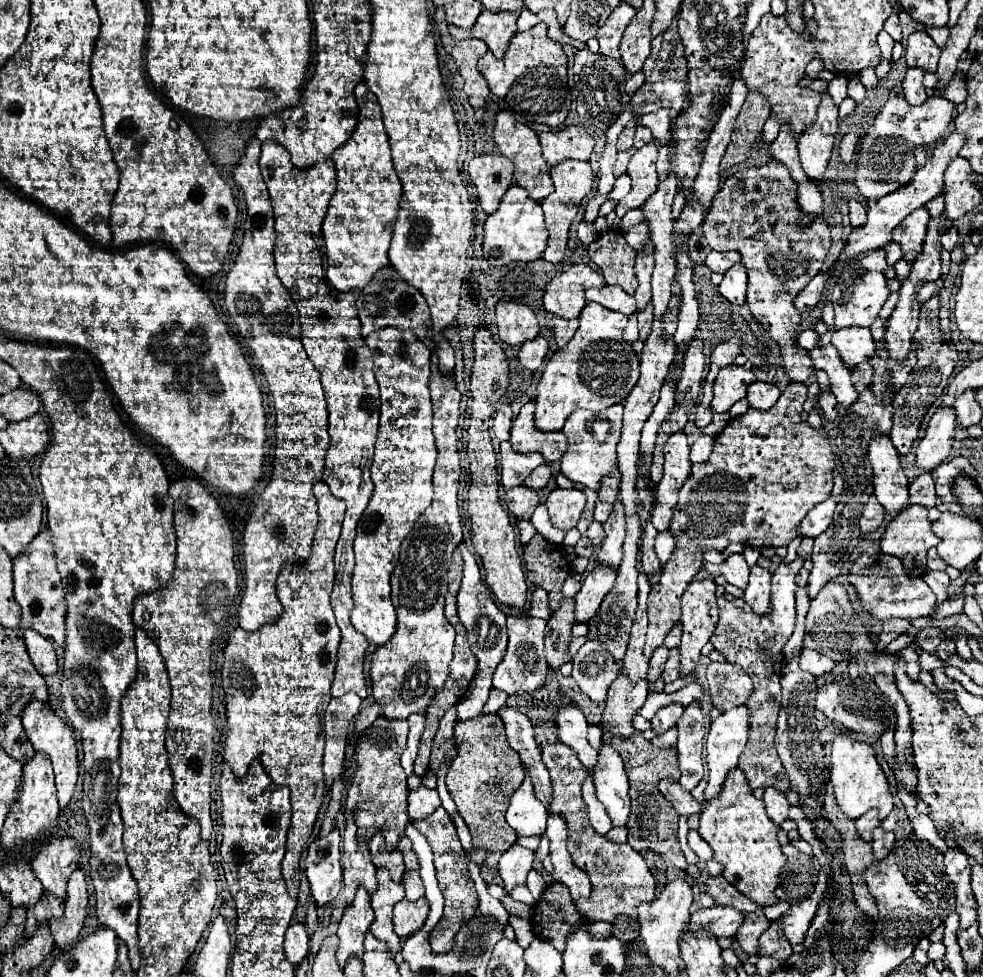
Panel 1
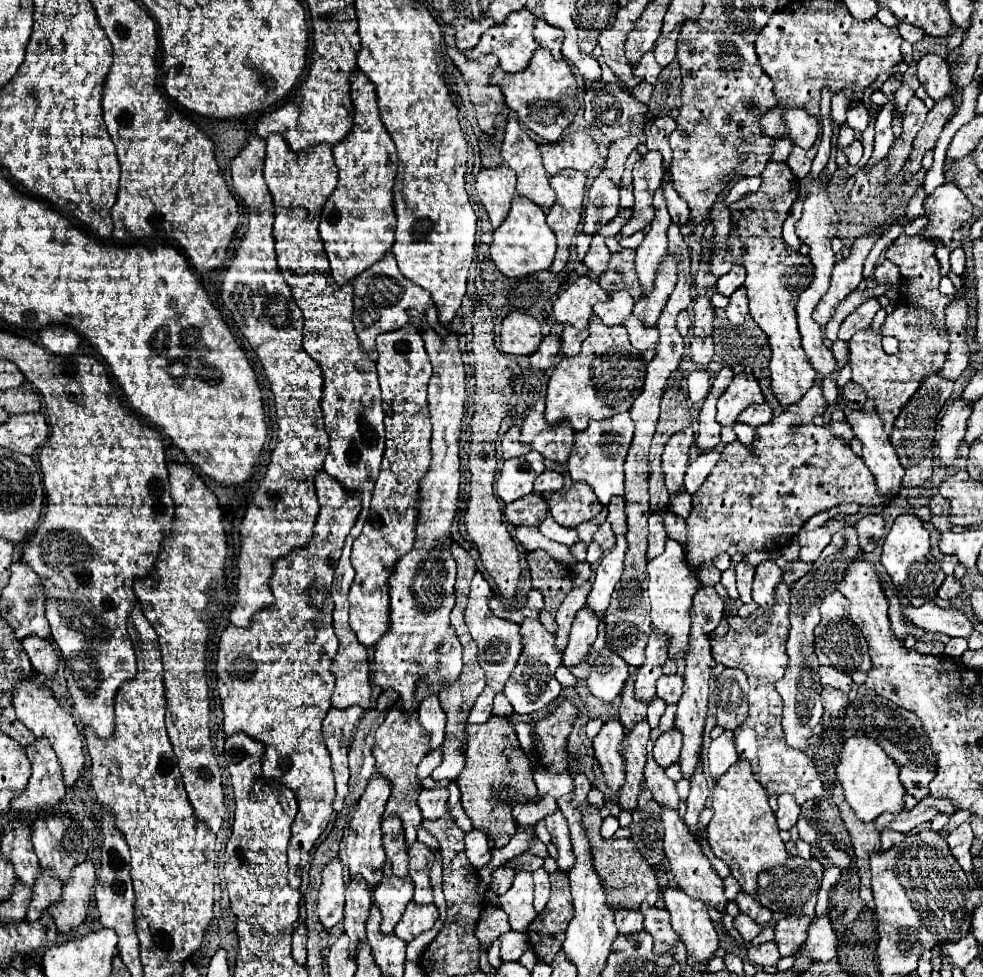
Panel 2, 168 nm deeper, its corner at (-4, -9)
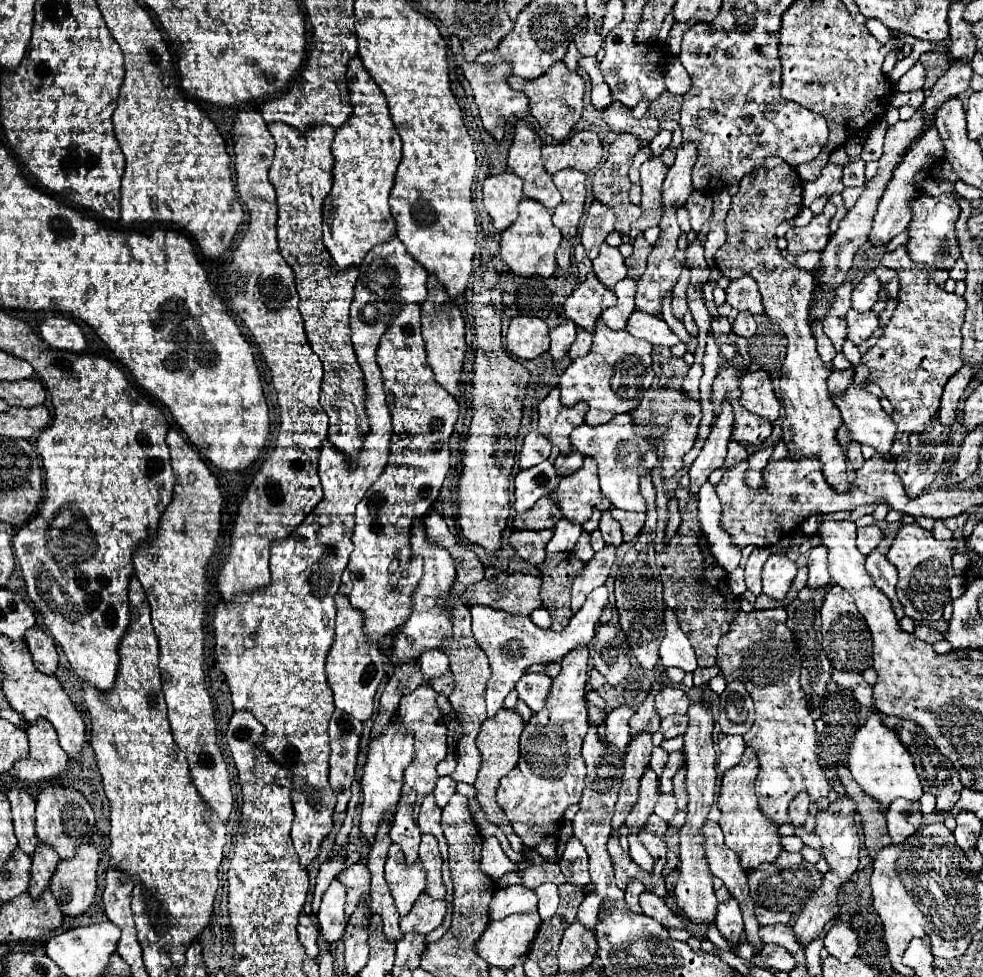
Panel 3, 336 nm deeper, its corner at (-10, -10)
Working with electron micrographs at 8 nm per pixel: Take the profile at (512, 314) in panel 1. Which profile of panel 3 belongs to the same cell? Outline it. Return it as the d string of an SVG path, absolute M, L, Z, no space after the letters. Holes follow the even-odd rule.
M514 317L508 327L506 347L512 357L536 359L550 347L548 325L538 317Z

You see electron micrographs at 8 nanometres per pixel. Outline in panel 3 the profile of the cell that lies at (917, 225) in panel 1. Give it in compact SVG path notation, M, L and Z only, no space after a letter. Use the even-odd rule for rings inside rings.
M906 245L884 253L880 263L894 269L900 277L898 307L878 343L862 355L862 363L870 367L870 381L878 383L884 397L894 405L892 419L896 421L896 437L892 455L898 457L908 449L908 435L924 431L926 423L936 415L946 381L962 365L960 329L964 323L966 301L944 289L948 279L946 269L914 263Z

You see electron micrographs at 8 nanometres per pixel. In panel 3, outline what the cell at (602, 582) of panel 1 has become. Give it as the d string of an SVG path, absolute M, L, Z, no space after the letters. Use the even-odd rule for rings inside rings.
M590 645L572 649L562 659L562 671L554 679L546 709L534 713L526 723L520 737L520 761L512 773L502 777L498 787L498 805L512 823L516 835L526 847L538 851L544 859L556 855L558 829L562 825L562 813L568 805L578 803L584 789L586 765L580 755L584 735L588 731L586 713L586 665L590 657Z

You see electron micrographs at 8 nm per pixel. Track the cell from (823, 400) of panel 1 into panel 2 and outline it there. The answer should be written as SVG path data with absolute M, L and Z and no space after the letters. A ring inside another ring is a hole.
M846 420L844 422L832 422L830 424L830 432L834 436L846 440L846 442L852 442L852 438L854 438L854 432L852 432L852 428L850 428L850 424Z

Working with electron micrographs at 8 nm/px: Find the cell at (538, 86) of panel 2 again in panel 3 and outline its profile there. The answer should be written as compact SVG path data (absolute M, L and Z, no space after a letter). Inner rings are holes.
M558 61L556 65L552 65L546 75L532 79L532 81L520 81L518 77L510 75L508 77L508 85L514 85L514 81L518 81L522 85L522 91L526 93L528 101L530 101L530 113L534 115L534 119L540 123L540 127L556 141L564 141L572 127L578 123L580 115L582 115L582 97L584 97L584 79L576 73L576 71L568 71L566 65L562 61Z

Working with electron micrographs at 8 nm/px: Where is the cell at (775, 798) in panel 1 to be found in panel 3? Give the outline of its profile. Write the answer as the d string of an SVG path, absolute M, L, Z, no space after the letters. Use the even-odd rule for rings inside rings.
M798 793L798 795L792 799L792 803L790 803L790 807L788 807L788 815L790 815L790 823L792 823L794 827L802 827L802 825L804 825L806 817L808 817L808 805L810 805L808 793Z

